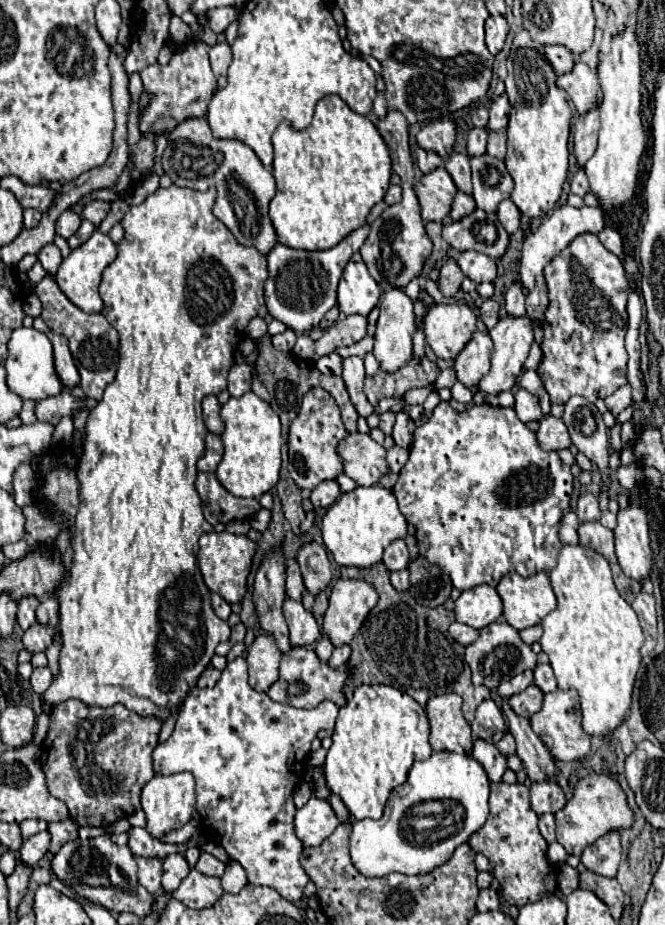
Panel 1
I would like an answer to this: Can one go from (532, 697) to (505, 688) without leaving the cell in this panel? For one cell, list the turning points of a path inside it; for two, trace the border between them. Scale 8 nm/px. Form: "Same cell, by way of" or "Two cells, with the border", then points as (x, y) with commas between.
Two cells, with the border (508, 698), (512, 697), (512, 695), (516, 695), (516, 693), (521, 693), (522, 691), (524, 691), (524, 689), (527, 689), (530, 685), (534, 684)

